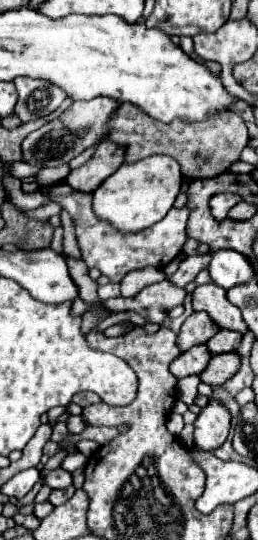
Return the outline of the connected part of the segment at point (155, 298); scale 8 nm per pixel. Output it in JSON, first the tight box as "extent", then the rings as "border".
{"extent":[102,281,186,323],"border":[[[168,281],[156,283],[156,285],[148,285],[146,289],[142,289],[138,295],[124,299],[124,297],[116,297],[116,299],[106,299],[102,301],[102,305],[106,305],[106,309],[110,309],[112,313],[118,311],[136,311],[138,315],[146,317],[152,323],[162,323],[166,317],[166,311],[182,305],[186,297],[184,289],[174,287]]]}

